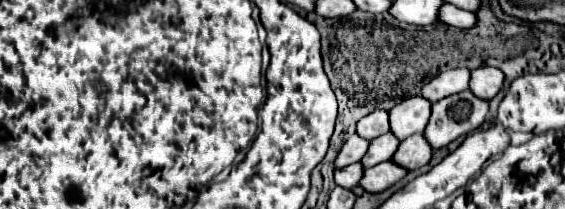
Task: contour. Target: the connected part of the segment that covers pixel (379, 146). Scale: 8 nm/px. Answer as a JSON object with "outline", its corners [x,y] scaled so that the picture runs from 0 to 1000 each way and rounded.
{"outline":[[[683,636],[683,646],[673,646],[673,656],[658,665],[648,742],[637,761],[641,799],[651,809],[651,799],[662,799],[662,789],[669,789],[669,780],[690,770],[694,742],[697,742],[701,713],[704,713],[704,684],[708,684],[708,675],[704,675],[694,636]]]}

